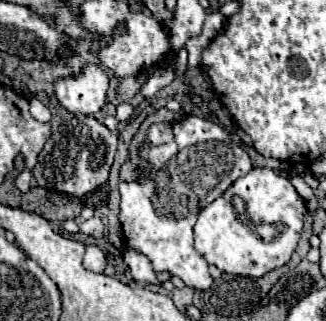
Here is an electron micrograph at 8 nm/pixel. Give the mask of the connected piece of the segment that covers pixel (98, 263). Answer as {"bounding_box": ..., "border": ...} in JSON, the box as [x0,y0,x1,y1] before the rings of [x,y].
{"bounding_box":[85,246,107,272],"border":[[[87,246],[85,250],[85,268],[91,270],[91,272],[103,272],[107,260],[105,260],[105,254],[101,252],[101,248],[97,246]]]}

